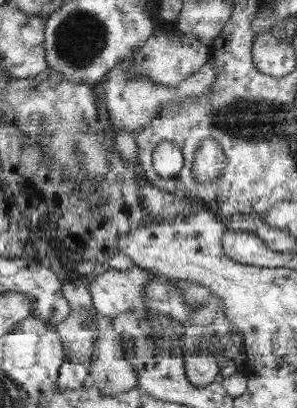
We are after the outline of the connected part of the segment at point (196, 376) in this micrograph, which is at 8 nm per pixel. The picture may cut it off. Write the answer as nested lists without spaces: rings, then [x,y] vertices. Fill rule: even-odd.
[[[206,339],[200,342],[197,355],[186,359],[189,380],[195,386],[204,386],[215,381],[215,376],[222,371],[220,359],[207,348]]]

